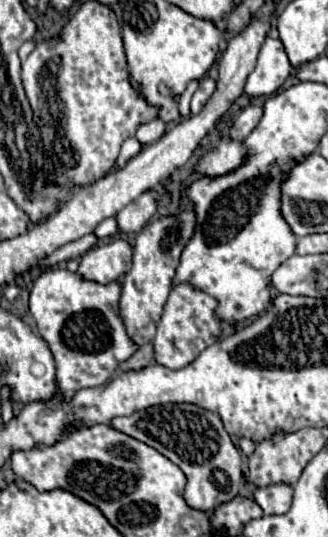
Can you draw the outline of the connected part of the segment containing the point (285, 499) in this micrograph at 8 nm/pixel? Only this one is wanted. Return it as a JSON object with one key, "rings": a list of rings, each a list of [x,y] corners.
{"rings":[[[286,483],[256,487],[254,501],[264,509],[266,515],[282,515],[292,505],[292,487]]]}

